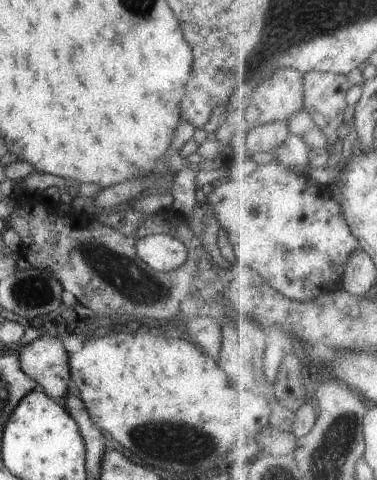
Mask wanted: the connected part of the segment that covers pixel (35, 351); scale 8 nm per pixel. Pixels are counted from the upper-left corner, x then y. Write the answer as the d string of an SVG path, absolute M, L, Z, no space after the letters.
M42 334L39 338L21 345L18 361L21 370L43 387L43 391L62 401L73 389L68 365L68 352L59 337Z

